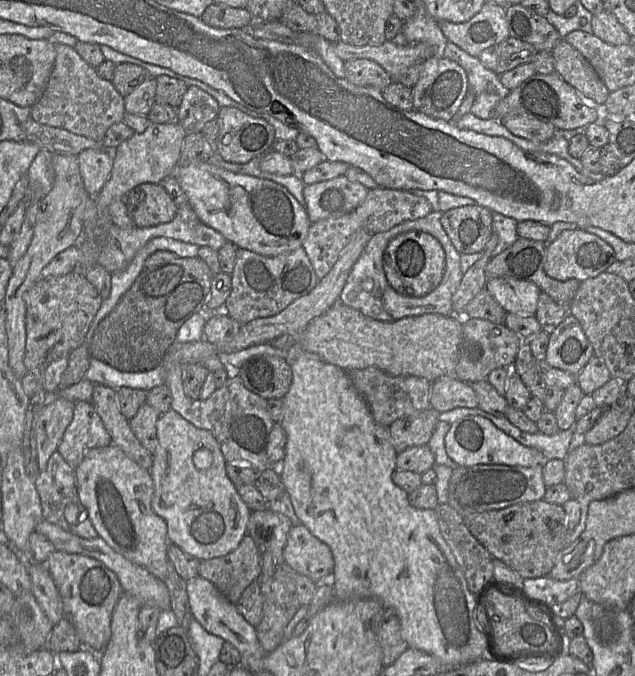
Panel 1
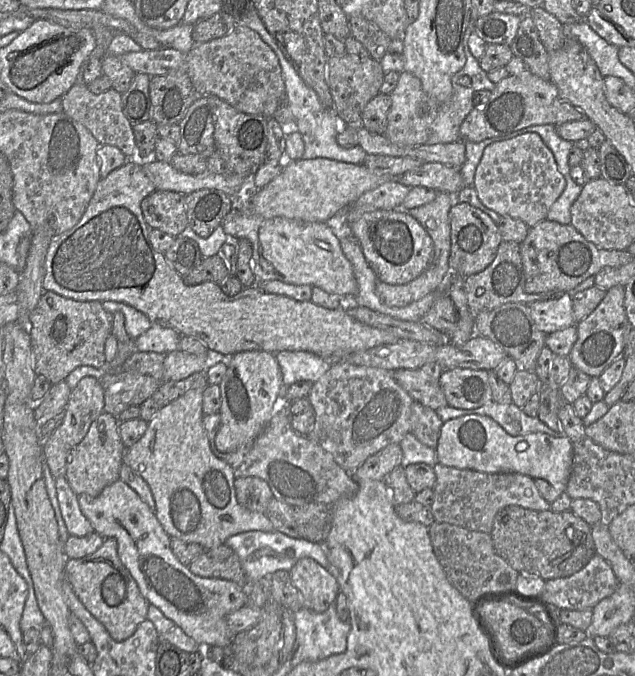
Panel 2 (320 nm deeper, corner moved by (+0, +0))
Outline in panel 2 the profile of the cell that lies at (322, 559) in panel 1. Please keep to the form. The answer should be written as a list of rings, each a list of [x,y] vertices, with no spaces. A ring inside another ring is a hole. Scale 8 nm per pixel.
[[[299,559],[289,573],[305,608],[320,613],[336,601],[340,592],[336,576],[314,559]]]

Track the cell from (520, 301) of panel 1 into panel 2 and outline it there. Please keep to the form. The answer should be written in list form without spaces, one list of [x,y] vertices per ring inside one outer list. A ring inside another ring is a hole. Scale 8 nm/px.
[[[568,293],[543,301],[529,304],[531,317],[537,328],[550,334],[575,325],[572,300]]]

